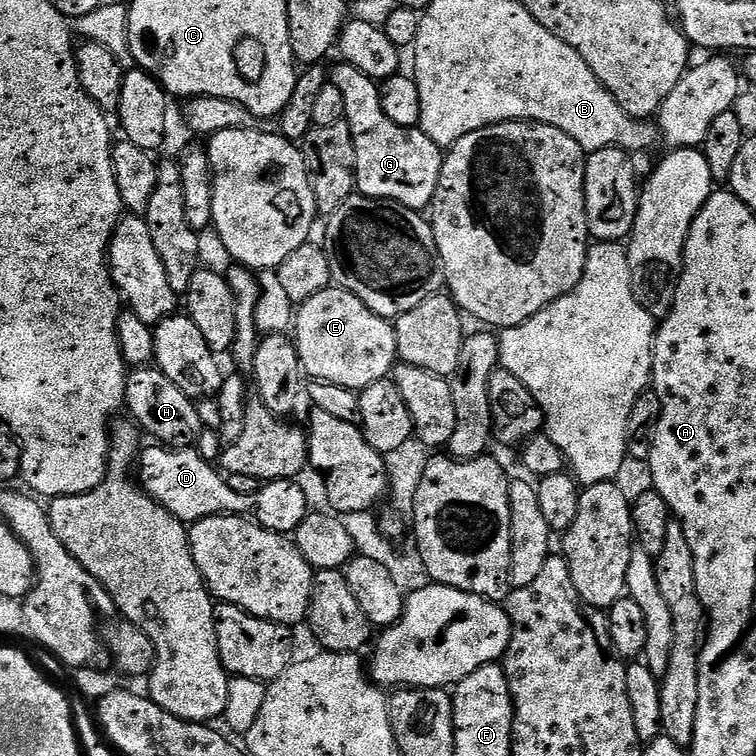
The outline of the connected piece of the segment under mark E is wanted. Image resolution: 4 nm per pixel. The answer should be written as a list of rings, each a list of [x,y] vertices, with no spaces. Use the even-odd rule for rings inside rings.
[[[329,286],[305,304],[299,305],[294,319],[294,339],[300,355],[300,364],[313,381],[325,380],[334,386],[362,390],[385,379],[397,363],[396,330],[385,317],[374,314],[352,292],[339,286]]]

